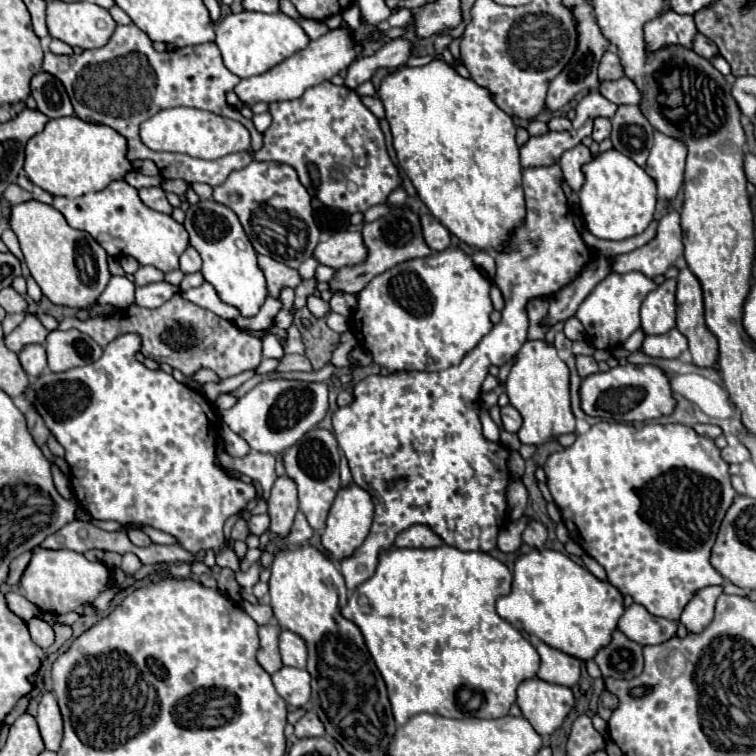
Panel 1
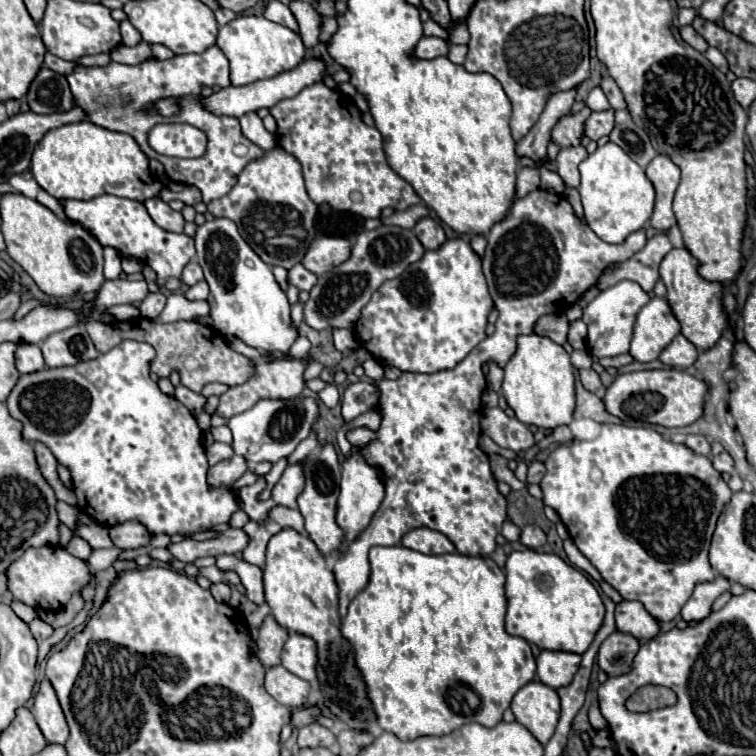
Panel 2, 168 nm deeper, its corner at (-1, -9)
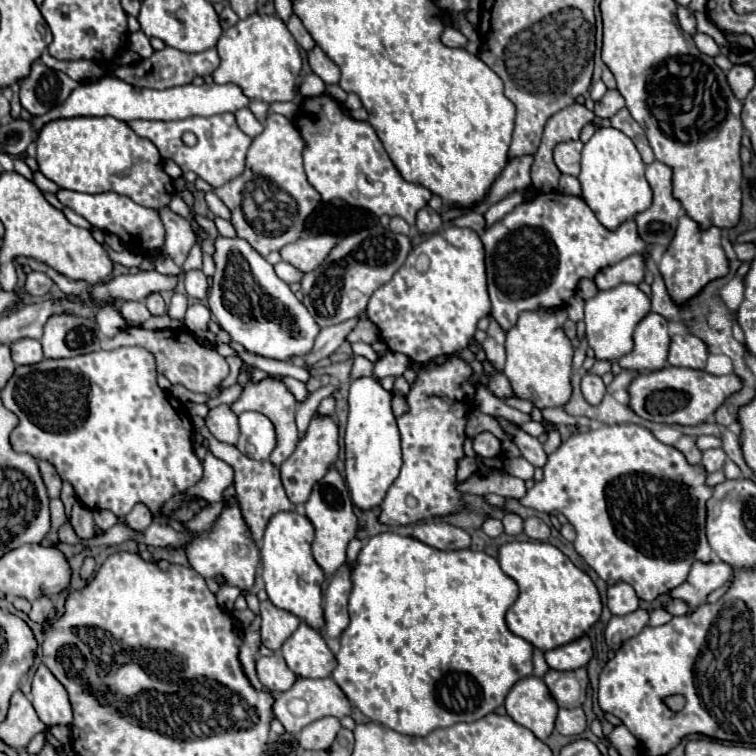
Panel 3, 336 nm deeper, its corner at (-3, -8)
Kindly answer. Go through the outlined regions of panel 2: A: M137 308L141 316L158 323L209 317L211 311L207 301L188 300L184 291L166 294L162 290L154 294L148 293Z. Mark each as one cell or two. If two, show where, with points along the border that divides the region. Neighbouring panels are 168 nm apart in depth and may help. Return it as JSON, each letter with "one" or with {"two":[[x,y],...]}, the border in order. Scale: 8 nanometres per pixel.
{"A":{"two":[[167,294],[164,307],[153,319]]}}

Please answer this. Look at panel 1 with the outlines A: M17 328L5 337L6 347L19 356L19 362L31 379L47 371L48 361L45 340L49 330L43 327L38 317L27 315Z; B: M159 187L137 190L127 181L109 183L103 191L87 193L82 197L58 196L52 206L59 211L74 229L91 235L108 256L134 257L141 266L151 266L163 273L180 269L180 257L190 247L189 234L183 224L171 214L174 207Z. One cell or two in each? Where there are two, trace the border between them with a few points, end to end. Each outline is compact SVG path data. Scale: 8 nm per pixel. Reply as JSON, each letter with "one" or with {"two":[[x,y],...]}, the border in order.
{"A":{"two":[[43,344],[30,342],[25,344],[18,353]]},"B":{"two":[[138,190],[138,197],[145,205],[160,213],[170,215]]}}

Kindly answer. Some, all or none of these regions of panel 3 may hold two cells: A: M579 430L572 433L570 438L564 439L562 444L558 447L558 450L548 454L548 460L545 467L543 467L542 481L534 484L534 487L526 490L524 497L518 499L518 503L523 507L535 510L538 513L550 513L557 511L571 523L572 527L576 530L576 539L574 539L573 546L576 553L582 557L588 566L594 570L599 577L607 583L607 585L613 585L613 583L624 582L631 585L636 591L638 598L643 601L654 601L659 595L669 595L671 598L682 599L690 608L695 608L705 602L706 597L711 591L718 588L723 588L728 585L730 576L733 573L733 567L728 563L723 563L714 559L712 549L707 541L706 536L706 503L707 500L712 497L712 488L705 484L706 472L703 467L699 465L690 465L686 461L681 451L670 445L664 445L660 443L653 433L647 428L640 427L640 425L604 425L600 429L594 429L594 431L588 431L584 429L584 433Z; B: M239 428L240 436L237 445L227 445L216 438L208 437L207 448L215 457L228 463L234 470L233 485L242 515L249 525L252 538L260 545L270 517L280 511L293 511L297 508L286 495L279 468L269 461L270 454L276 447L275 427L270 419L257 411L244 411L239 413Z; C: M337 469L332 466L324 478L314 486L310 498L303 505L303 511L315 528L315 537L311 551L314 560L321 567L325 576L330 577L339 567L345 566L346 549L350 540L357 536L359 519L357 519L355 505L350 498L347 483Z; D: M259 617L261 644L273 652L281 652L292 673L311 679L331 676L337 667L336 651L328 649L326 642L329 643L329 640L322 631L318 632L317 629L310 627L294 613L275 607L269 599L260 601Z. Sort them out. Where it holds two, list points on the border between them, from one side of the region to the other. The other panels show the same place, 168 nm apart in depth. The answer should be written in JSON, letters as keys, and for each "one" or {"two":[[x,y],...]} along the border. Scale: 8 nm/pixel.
{"A":{"two":[[713,559],[697,559],[691,565],[687,577],[666,593]]},"B":{"two":[[234,446],[251,458],[268,460]]},"C":"one","D":{"two":[[301,620],[299,625],[282,643],[279,648],[280,651]]}}

